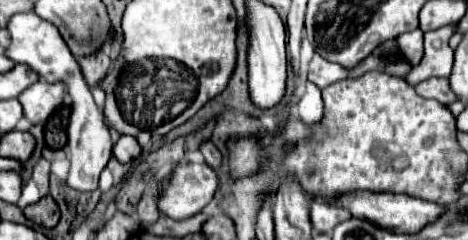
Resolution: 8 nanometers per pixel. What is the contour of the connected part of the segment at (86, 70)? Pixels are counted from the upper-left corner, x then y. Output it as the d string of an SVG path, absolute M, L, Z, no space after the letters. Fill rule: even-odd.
M97 51L89 57L77 57L77 61L81 65L81 73L83 73L83 77L91 89L97 87L97 83L105 77L105 73L111 65L109 57L99 57L99 55L101 55L101 51Z

